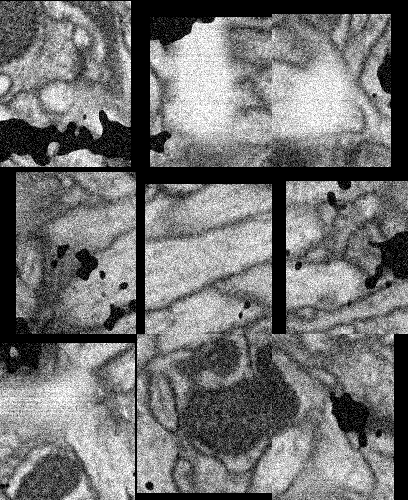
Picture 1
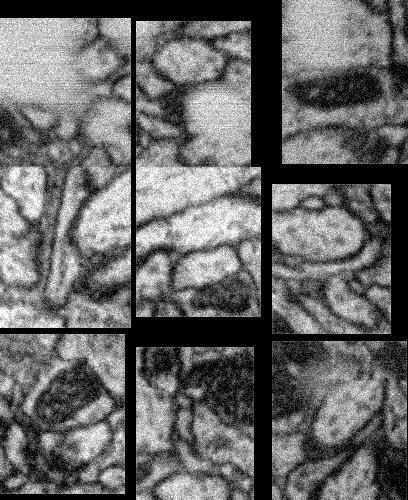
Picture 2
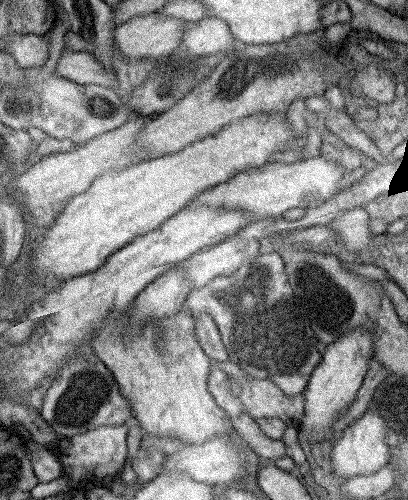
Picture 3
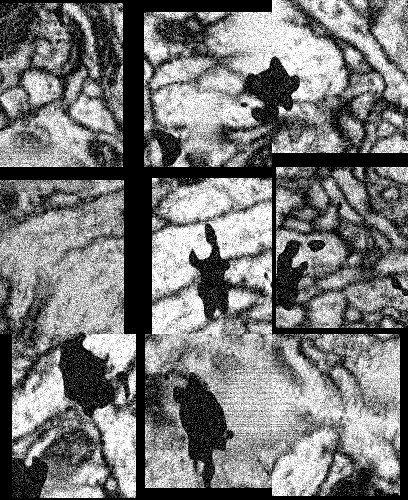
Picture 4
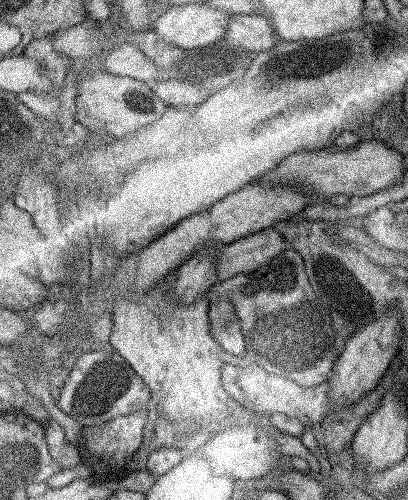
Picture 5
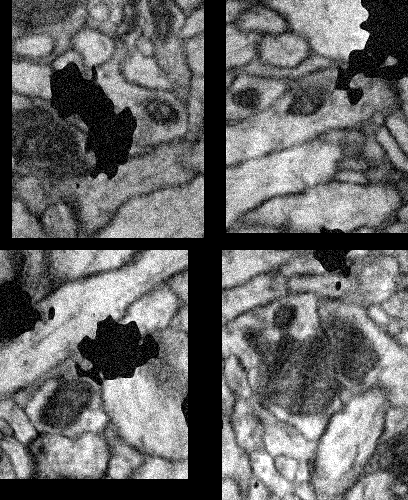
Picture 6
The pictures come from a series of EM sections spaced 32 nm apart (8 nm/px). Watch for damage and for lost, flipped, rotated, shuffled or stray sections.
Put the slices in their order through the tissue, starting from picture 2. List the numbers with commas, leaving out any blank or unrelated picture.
2, 5, 1, 3, 4, 6

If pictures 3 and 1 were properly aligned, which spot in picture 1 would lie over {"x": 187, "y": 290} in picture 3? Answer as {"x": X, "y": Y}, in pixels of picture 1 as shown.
{"x": 149, "y": 356}

